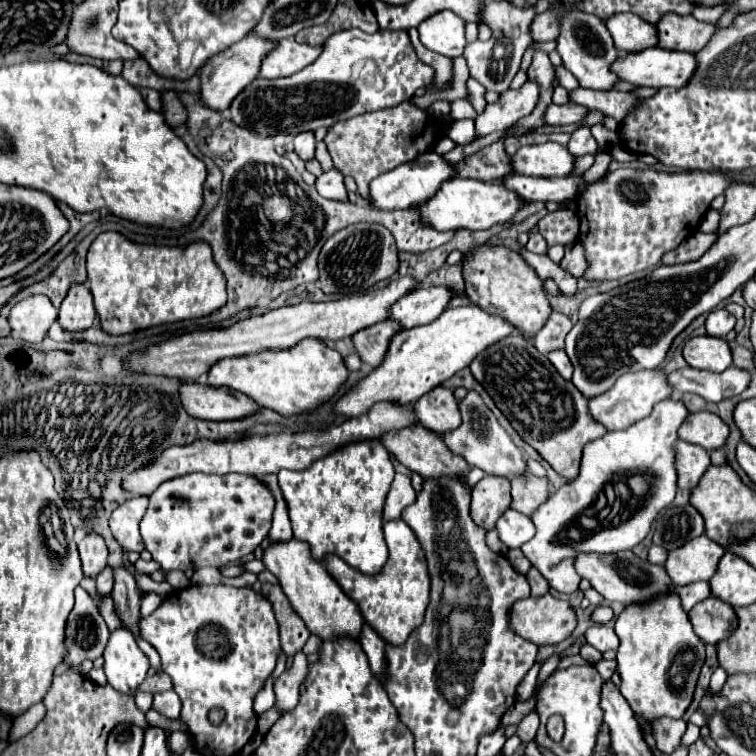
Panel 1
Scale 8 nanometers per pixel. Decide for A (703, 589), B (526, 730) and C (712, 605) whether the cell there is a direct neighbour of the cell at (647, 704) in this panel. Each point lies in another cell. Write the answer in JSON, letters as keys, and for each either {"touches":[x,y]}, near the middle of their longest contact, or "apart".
{"A":{"touches":[680,600]},"B":"apart","C":{"touches":[694,629]}}

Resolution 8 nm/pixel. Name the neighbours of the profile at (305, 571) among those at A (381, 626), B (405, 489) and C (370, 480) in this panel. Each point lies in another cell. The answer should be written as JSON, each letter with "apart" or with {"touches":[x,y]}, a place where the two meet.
{"A":{"touches":[343,591]},"B":"apart","C":{"touches":[308,549]}}

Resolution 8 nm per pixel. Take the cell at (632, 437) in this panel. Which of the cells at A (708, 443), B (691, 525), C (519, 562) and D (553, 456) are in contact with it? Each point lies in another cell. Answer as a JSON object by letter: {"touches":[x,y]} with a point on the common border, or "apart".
{"A":{"touches":[681,424]},"B":{"touches":[662,509]},"C":{"touches":[528,559]},"D":{"touches":[581,454]}}

